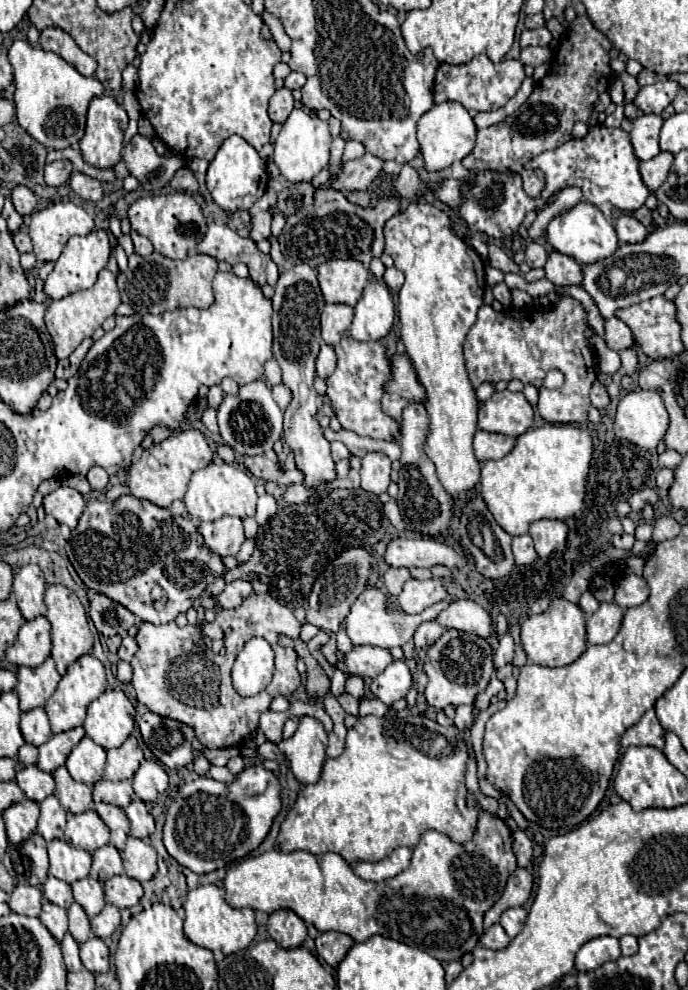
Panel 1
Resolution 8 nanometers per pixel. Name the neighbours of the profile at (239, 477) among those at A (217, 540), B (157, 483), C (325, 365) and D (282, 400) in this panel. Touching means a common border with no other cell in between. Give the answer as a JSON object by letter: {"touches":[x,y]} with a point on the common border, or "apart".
{"A":{"touches":[220,517]},"B":{"touches":[192,473]},"C":"apart","D":"apart"}

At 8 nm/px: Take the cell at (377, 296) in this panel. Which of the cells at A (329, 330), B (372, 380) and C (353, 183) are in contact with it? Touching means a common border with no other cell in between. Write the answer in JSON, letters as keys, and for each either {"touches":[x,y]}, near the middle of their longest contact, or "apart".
{"A":{"touches":[352,319]},"B":{"touches":[361,341]},"C":"apart"}

